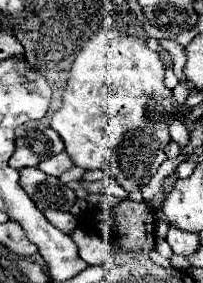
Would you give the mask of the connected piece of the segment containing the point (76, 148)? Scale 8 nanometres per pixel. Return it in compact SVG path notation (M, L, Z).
M99 28L77 54L69 78L63 90L63 106L53 114L51 128L61 136L65 152L73 158L75 166L83 170L103 168L111 178L119 182L127 192L137 192L141 184L147 184L157 168L165 162L163 148L171 142L169 124L177 114L177 102L173 92L163 84L165 66L153 50L147 48L145 38L129 36L115 28Z

